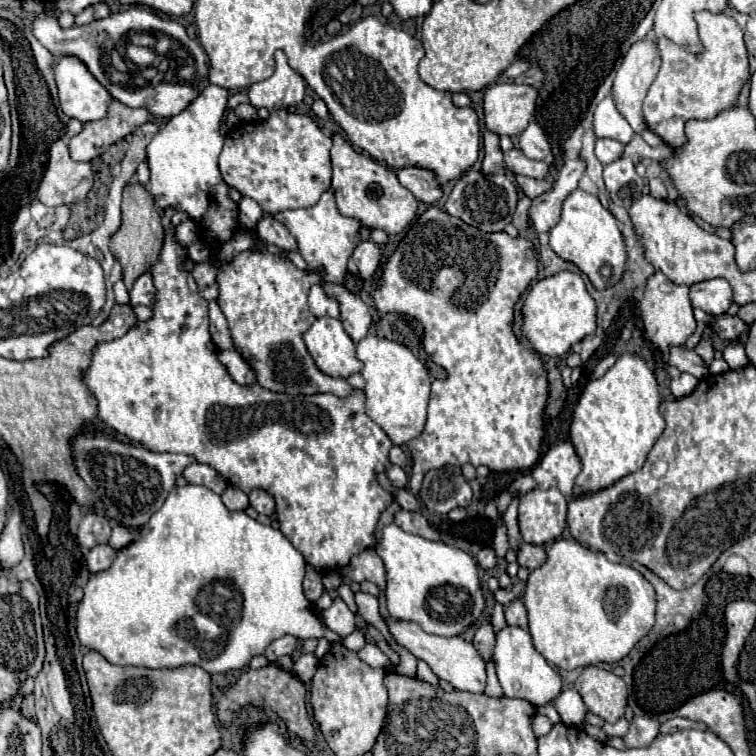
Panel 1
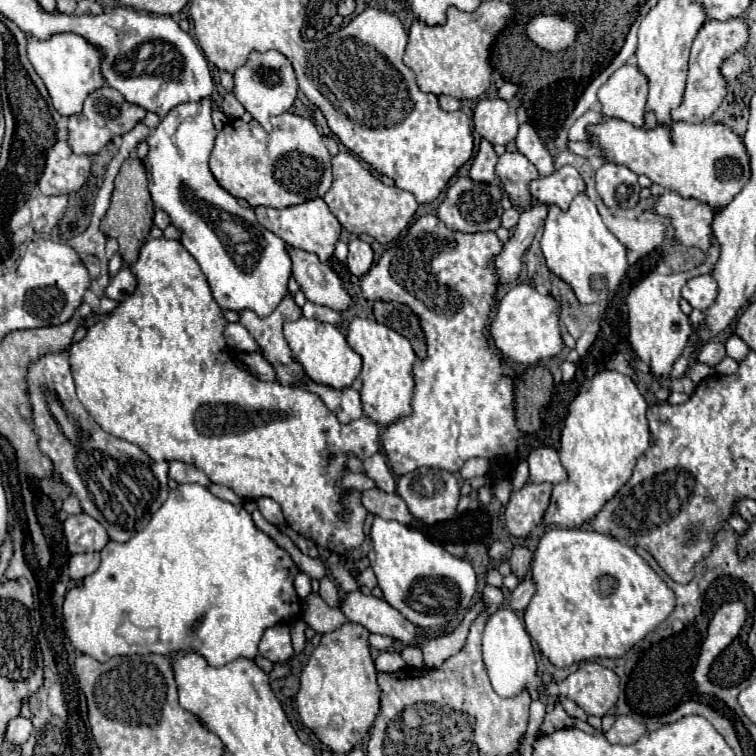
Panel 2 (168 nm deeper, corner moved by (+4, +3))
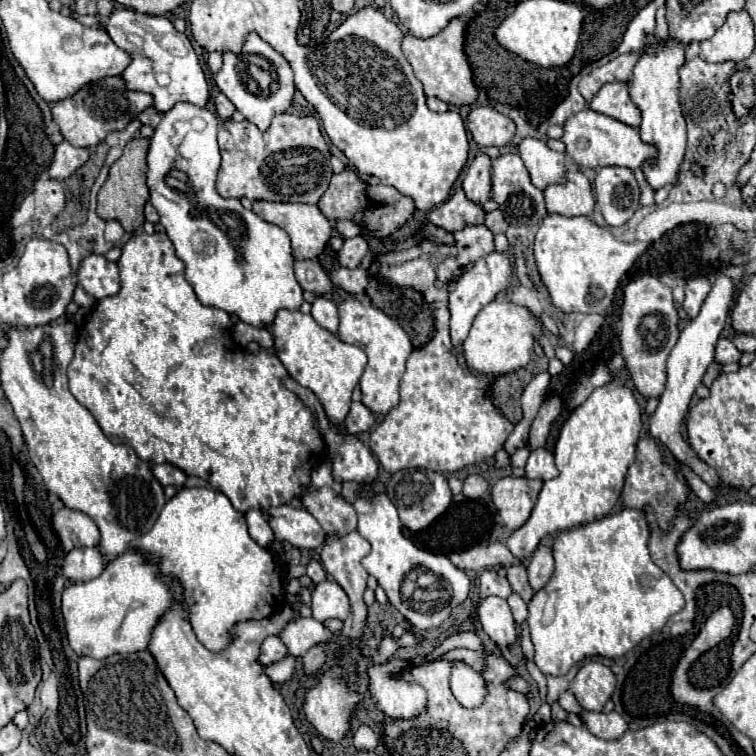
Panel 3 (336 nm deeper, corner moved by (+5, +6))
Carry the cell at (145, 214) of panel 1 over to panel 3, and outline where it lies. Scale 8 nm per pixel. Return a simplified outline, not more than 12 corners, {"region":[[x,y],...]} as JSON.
{"region":[[133,138],[111,166],[97,214],[125,232],[145,222],[149,138]]}

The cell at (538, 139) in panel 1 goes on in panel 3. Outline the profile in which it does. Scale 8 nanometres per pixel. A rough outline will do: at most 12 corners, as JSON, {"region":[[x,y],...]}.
{"region":[[525,138],[517,152],[531,182],[545,190],[567,182],[567,158],[543,140]]}

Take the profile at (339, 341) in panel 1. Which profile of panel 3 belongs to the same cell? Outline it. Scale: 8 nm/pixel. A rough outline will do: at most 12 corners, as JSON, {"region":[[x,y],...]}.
{"region":[[311,314],[269,326],[289,376],[343,422],[367,364]]}

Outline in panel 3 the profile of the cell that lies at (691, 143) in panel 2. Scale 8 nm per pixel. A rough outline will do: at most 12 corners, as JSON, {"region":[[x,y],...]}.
{"region":[[593,110],[563,124],[579,168],[641,168],[655,158],[639,130]]}

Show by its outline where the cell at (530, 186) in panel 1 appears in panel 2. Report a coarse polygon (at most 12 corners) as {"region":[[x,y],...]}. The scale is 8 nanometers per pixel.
{"region":[[570,165],[530,183],[536,201],[568,209],[584,181]]}

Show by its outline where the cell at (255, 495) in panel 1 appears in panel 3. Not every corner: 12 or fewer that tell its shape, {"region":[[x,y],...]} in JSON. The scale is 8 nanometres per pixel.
{"region":[[293,506],[269,508],[277,540],[299,550],[323,546],[319,522]]}

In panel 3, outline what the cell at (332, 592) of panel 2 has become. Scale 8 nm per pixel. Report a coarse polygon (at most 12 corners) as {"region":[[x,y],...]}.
{"region":[[309,560],[307,564],[307,576],[319,584],[323,582],[325,570],[315,560]]}

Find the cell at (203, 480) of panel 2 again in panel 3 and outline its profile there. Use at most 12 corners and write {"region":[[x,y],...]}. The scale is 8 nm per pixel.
{"region":[[153,464],[161,486],[185,484],[185,472],[171,464]]}

